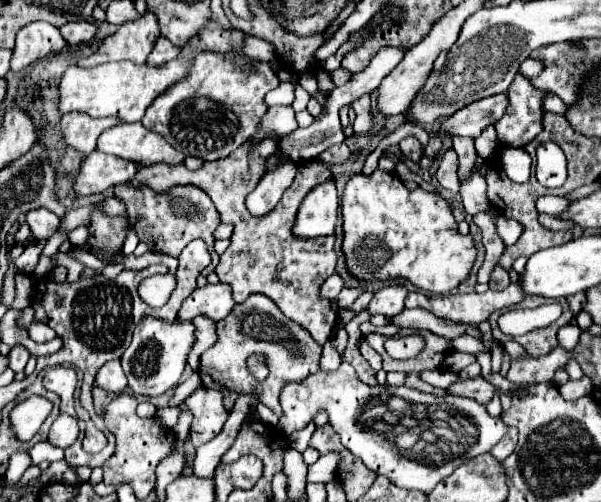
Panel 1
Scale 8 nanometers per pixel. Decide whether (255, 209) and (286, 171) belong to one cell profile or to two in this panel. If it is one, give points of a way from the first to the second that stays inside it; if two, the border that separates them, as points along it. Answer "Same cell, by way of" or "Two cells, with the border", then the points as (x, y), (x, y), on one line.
Same cell, by way of (257, 196), (270, 187)

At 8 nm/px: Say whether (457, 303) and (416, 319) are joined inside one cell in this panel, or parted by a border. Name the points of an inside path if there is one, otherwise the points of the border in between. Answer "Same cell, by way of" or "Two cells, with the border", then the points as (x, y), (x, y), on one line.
Two cells, with the border (406, 308), (424, 309), (447, 321), (457, 322), (459, 325), (478, 327)

